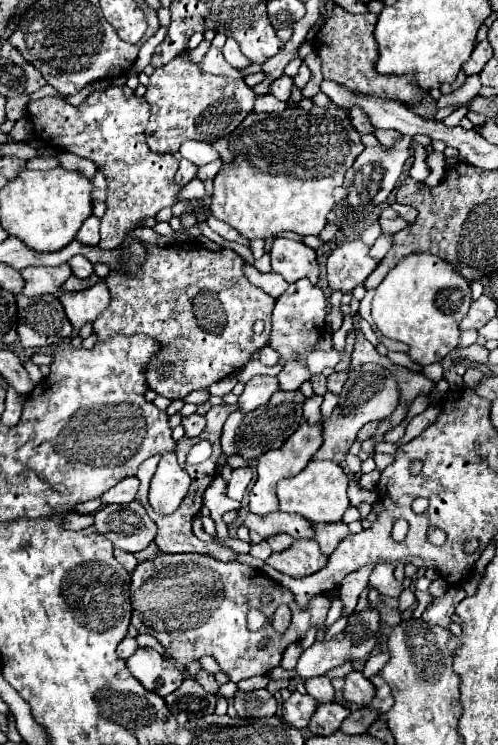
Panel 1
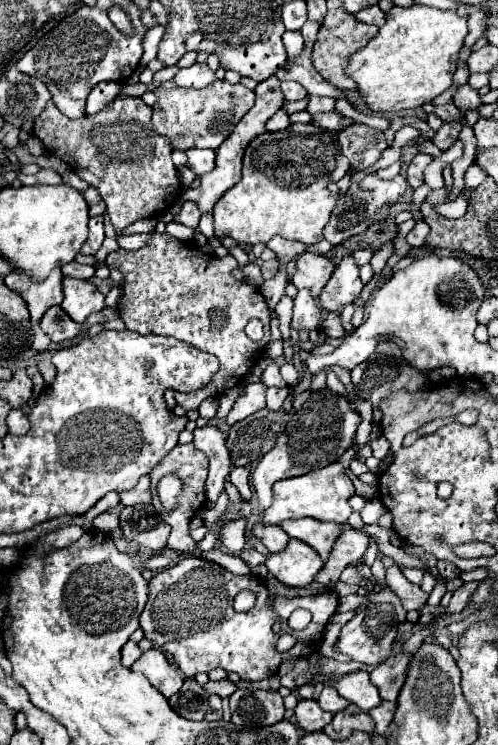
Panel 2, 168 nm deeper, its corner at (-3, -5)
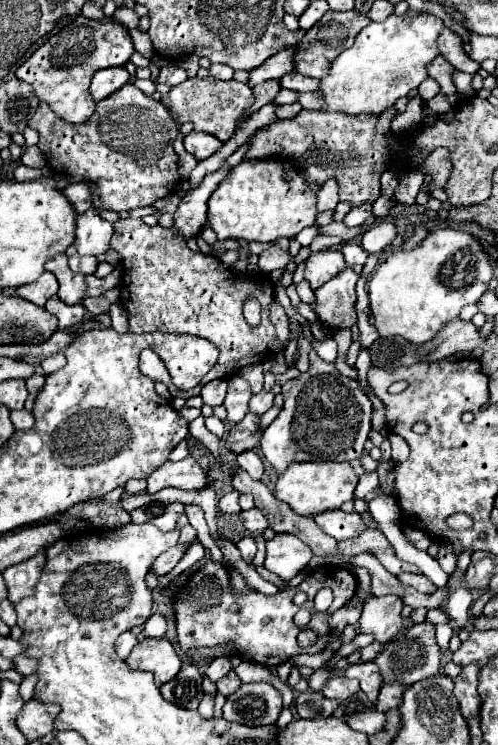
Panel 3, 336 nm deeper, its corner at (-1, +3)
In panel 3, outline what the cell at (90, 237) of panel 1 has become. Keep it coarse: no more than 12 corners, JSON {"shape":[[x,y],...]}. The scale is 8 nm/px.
{"shape":[[94,210],[76,220],[80,256],[110,250],[112,224]]}

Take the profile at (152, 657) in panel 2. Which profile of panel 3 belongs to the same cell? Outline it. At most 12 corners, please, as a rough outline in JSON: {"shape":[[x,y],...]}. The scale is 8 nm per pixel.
{"shape":[[144,638],[126,658],[132,670],[172,680],[180,658],[166,638]]}

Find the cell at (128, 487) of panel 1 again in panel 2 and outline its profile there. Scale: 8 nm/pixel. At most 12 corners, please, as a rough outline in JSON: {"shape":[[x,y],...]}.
{"shape":[[150,478],[120,494],[122,506],[150,504]]}

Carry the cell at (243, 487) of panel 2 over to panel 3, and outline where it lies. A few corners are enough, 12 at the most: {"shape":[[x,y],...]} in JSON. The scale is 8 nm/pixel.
{"shape":[[252,450],[238,454],[238,466],[254,480],[264,474],[264,462]]}

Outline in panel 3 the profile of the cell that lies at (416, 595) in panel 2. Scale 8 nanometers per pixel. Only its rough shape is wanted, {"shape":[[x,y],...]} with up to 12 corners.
{"shape":[[404,572],[400,582],[414,586],[418,592],[434,594],[436,586],[424,574]]}

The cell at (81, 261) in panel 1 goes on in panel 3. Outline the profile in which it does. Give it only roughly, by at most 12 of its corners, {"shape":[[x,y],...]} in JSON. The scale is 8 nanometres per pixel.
{"shape":[[72,256],[70,270],[80,274],[96,272],[94,256]]}

